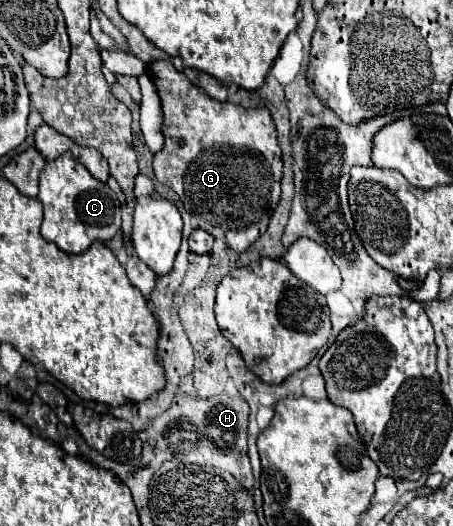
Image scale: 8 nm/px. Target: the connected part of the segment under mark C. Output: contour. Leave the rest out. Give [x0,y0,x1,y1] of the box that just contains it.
[38,151,120,253]

